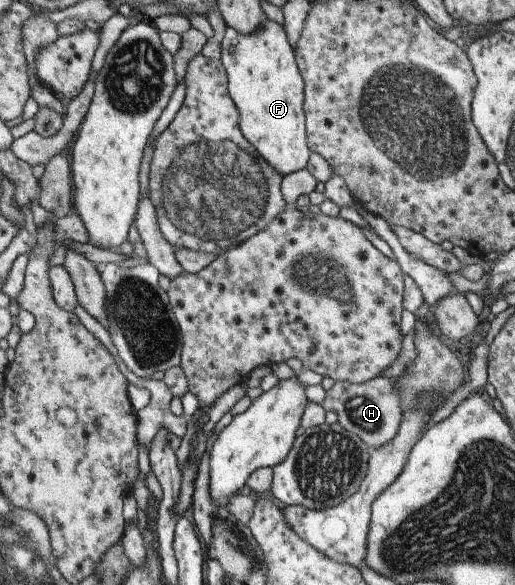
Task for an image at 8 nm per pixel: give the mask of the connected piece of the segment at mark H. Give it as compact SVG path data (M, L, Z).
M392 377L371 379L366 383L337 381L332 389L326 391L326 399L321 406L325 412L335 411L338 415L337 422L348 431L358 435L372 449L380 448L392 441L403 419L400 393Z

